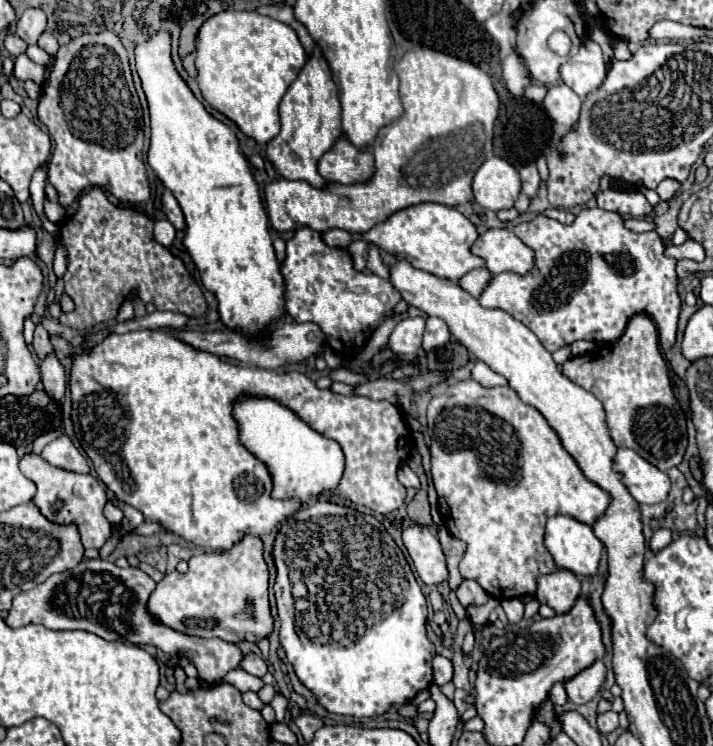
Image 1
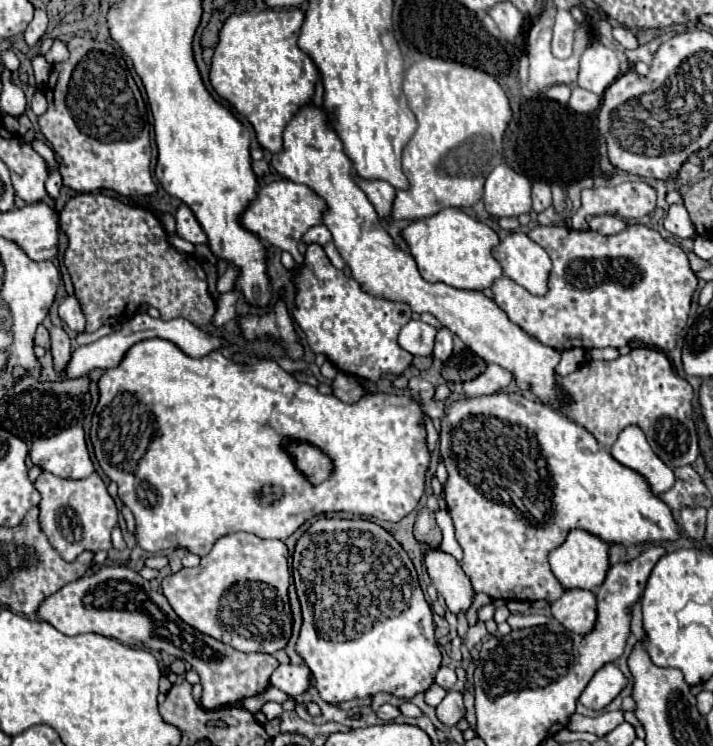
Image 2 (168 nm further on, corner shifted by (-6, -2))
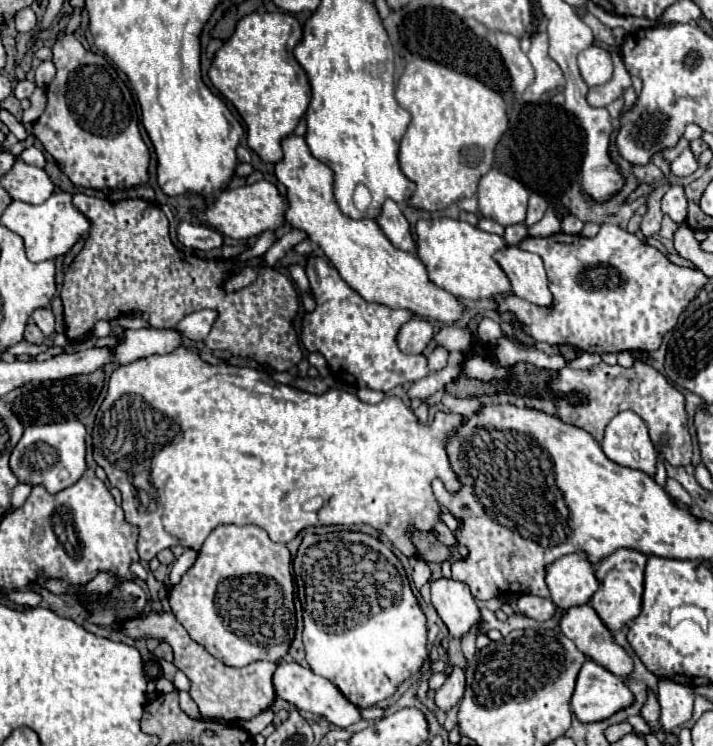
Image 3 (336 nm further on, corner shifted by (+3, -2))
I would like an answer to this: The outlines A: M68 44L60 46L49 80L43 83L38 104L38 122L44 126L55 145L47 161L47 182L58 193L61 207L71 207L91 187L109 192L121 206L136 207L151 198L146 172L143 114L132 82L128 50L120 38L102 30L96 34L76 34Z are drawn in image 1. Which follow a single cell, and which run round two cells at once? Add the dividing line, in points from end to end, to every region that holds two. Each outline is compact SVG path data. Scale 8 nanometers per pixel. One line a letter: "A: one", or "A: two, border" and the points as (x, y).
A: one

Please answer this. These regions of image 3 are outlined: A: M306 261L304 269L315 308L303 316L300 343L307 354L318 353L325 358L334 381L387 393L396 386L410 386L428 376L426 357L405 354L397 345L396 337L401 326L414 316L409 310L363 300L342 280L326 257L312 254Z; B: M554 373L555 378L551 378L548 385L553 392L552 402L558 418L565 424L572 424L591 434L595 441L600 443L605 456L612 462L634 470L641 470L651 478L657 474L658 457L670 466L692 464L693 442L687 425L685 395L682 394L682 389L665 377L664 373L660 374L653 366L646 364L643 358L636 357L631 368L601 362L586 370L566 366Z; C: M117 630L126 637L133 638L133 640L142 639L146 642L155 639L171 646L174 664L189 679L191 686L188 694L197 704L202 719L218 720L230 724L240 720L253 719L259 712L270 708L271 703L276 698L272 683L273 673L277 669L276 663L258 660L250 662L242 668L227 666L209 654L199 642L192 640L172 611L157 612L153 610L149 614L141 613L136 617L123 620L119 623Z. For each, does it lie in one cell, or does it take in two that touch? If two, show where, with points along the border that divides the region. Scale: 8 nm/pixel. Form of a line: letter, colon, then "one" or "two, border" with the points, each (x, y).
A: one
B: two, border (600, 443), (606, 424), (617, 413), (629, 409), (645, 423), (650, 442), (658, 456)
C: one

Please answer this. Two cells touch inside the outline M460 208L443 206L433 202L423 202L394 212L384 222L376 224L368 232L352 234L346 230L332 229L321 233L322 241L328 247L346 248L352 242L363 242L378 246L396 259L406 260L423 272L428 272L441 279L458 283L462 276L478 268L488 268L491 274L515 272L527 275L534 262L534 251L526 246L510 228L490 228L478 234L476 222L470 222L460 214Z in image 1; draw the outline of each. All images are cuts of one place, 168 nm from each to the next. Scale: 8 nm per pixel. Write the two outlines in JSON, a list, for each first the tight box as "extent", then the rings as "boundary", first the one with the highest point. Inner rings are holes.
[{"extent":[321,202,485,283],"boundary":[[[423,202],[394,212],[384,222],[376,224],[368,232],[352,234],[346,230],[332,229],[321,233],[322,241],[328,247],[346,248],[352,242],[363,242],[378,246],[396,259],[406,260],[423,272],[428,272],[441,279],[458,283],[462,276],[472,270],[485,267],[482,258],[471,254],[471,246],[478,238],[476,222],[470,222],[460,214],[460,208],[443,206],[433,202]]]},{"extent":[471,228,534,275],"boundary":[[[490,228],[478,235],[471,254],[482,258],[491,274],[515,272],[527,275],[534,262],[534,251],[526,246],[510,228]]]}]

